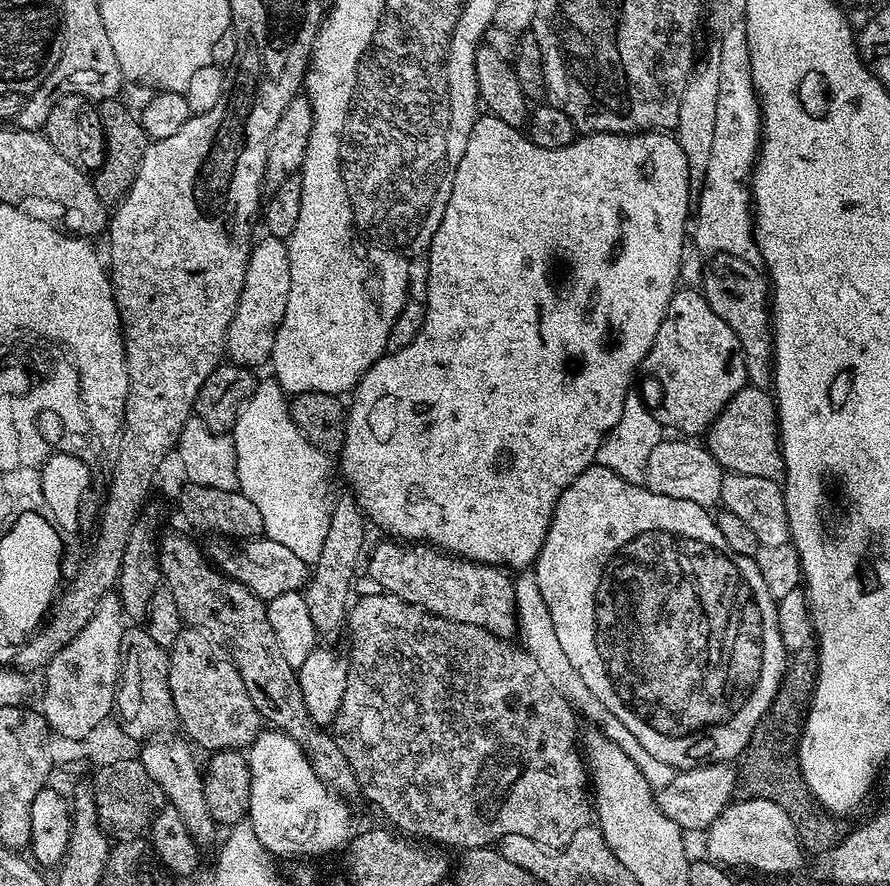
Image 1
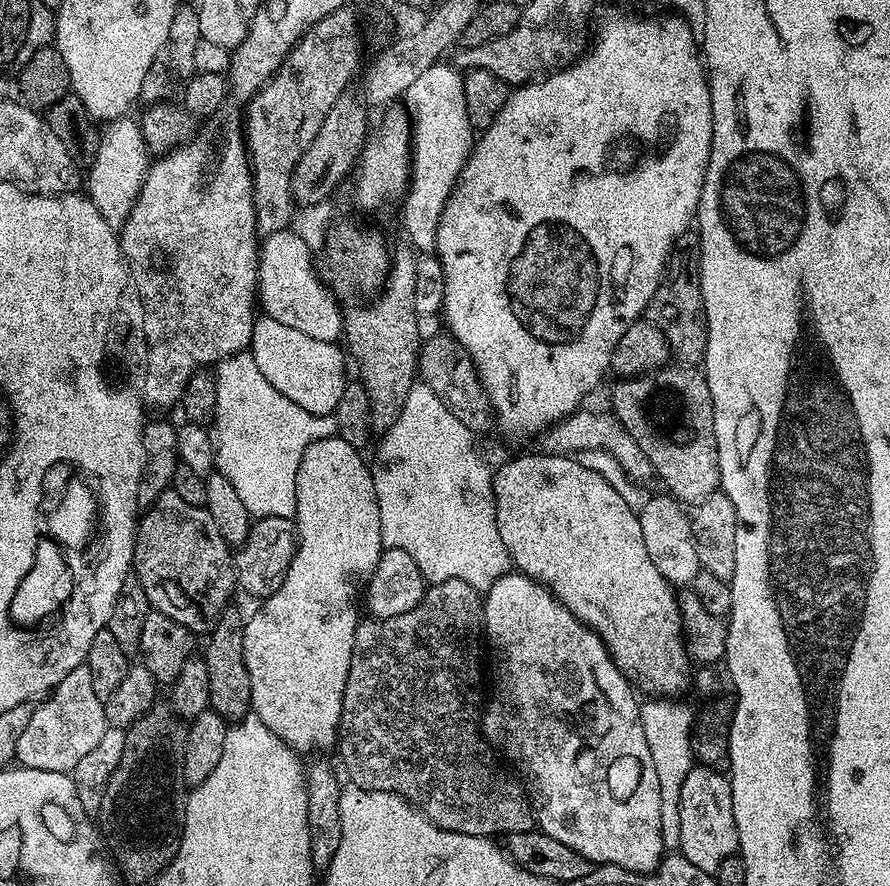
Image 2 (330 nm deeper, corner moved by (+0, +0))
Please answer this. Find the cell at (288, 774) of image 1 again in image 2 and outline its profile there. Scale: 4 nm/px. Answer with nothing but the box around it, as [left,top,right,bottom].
[245,435,384,753]

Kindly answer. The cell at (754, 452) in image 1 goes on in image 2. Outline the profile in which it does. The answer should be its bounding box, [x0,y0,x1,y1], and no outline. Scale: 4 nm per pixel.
[611,362,718,506]

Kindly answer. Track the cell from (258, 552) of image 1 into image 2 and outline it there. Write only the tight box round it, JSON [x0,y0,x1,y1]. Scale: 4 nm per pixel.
[132,491,237,634]

